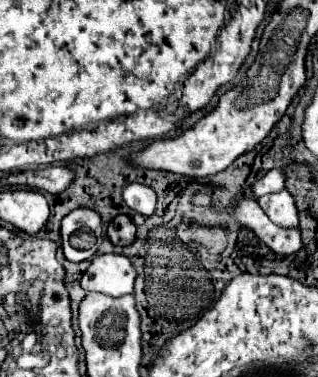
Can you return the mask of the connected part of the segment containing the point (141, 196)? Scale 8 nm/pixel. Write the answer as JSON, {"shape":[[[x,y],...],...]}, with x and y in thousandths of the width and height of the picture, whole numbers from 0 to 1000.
{"shape":[[[406,485],[393,501],[387,501],[387,533],[431,565],[469,576],[481,570],[487,560],[487,538],[494,538],[494,523],[487,523],[487,507],[450,485]]]}

